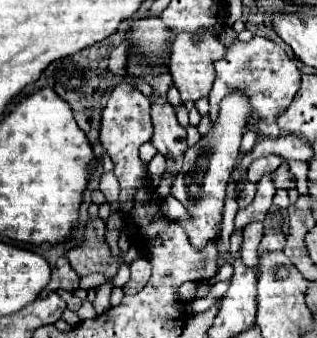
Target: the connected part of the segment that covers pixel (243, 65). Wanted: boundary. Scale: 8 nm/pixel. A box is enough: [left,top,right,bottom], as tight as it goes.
[210,37,300,139]

